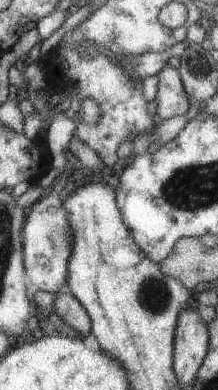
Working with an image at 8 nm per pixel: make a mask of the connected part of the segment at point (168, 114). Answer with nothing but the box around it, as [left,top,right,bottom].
[156,66,191,120]

